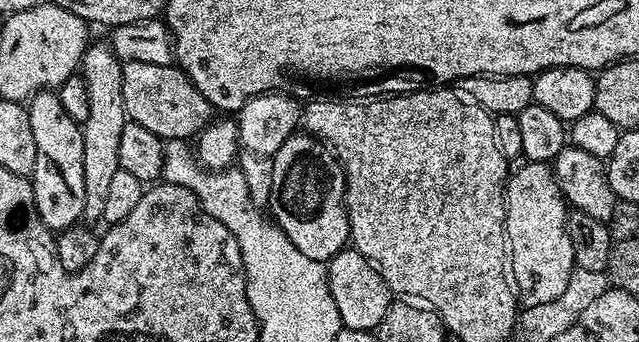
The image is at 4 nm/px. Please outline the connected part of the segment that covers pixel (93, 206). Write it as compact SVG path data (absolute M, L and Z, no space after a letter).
M90 44L81 57L79 76L87 87L87 119L81 125L83 135L83 217L86 222L103 218L107 190L119 163L119 138L123 135L127 116L123 101L123 62L113 54L112 44Z

